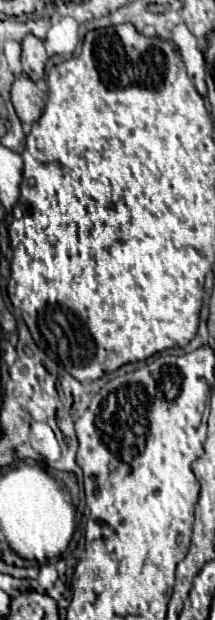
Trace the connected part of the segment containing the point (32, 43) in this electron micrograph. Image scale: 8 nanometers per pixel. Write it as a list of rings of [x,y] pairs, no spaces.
[[[26,35],[22,41],[22,69],[32,81],[44,77],[46,59],[48,55],[44,51],[44,41],[34,35]]]

